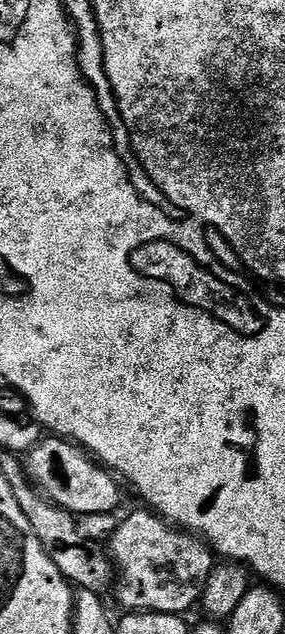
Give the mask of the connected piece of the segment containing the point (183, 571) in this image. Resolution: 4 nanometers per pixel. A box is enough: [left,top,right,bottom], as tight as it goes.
[107,511,215,616]

